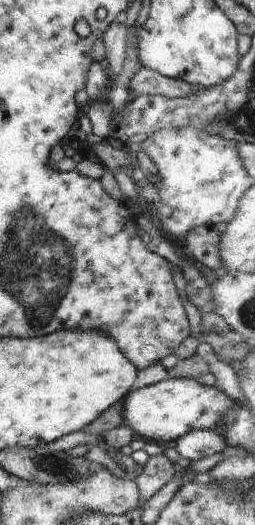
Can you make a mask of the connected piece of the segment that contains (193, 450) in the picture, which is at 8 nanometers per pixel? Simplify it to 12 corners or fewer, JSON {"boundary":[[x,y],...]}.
{"boundary":[[195,429],[176,440],[177,452],[190,462],[227,447],[217,429]]}

